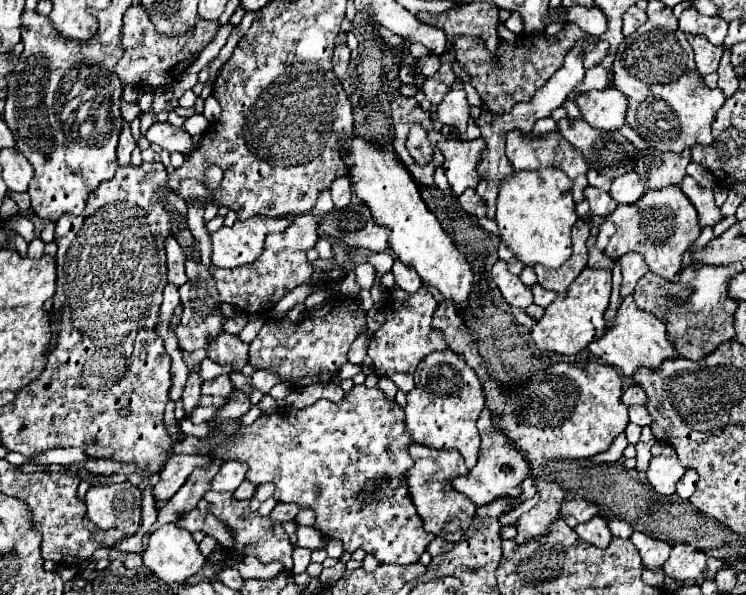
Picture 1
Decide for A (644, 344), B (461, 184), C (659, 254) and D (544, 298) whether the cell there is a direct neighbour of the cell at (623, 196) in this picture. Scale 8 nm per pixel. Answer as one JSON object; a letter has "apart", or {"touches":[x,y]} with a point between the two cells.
{"A":"apart","B":"apart","C":{"touches":[634,202]},"D":"apart"}

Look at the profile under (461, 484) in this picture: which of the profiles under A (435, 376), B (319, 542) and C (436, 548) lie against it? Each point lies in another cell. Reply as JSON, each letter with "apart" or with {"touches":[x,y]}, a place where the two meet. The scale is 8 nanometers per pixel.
{"A":{"touches":[480,439]},"B":"apart","C":"apart"}

